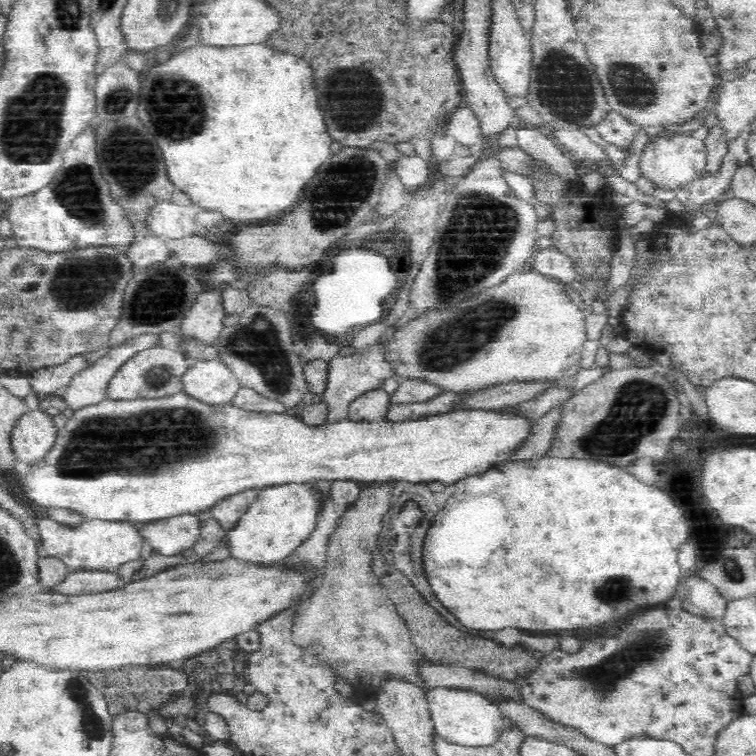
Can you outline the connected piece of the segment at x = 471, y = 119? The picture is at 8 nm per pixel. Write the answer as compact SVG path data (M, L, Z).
M458 107L456 112L451 112L448 121L447 134L457 140L457 144L470 147L478 142L483 135L480 130L480 121L470 107Z

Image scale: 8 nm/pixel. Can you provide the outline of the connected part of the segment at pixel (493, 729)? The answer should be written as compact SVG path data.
M434 688L426 692L437 736L456 747L480 748L498 742L505 731L503 714L498 705L473 691Z

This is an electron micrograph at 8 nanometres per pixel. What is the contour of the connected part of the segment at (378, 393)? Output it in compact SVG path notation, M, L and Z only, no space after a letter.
M381 387L358 395L348 406L347 419L358 422L386 420L390 408L390 394Z

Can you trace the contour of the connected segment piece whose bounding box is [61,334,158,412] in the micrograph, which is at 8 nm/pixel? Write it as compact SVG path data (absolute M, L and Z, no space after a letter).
M148 334L134 336L124 342L124 344L120 344L120 346L114 347L113 349L109 348L106 356L100 358L91 366L88 366L88 368L84 368L84 370L80 370L80 372L74 374L72 380L64 386L64 395L61 396L61 398L64 400L64 404L66 404L66 409L70 410L70 412L77 412L78 410L99 404L103 402L103 400L106 400L105 390L108 382L110 382L110 378L112 378L134 354L137 354L140 350L146 350L156 345L158 345L158 336Z

